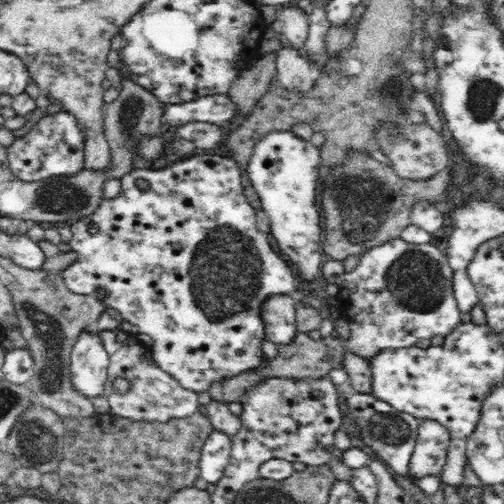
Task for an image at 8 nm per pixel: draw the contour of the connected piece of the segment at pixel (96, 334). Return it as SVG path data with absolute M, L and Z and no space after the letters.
M95 326L82 331L73 344L72 379L76 387L94 398L103 394L108 376L110 356L102 331Z

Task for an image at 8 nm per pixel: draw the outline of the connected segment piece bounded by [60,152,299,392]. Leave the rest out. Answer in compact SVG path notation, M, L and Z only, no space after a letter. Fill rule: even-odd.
M200 152L198 155L189 157L162 169L135 169L120 177L120 193L112 199L103 198L95 212L74 221L70 226L73 232L69 244L76 252L77 259L60 272L62 280L68 290L74 294L95 295L98 292L104 294L104 302L118 310L124 321L131 322L140 329L140 333L148 334L154 338L151 354L162 369L172 374L185 389L200 392L209 388L212 381L224 381L243 370L260 366L265 361L265 356L260 350L260 344L265 338L263 322L260 318L260 305L271 293L294 293L297 294L298 279L292 274L287 262L282 256L276 254L276 248L269 233L260 231L256 226L256 210L244 196L244 183L242 182L243 170L234 158L216 156L213 152ZM138 180L146 182L146 188L140 188ZM93 221L98 224L99 232L90 234L88 224Z

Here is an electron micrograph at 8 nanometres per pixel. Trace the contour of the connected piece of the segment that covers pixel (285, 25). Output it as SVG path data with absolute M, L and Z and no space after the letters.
M300 6L283 7L280 20L276 21L276 30L280 37L290 42L295 49L302 47L307 39L310 26L310 13Z

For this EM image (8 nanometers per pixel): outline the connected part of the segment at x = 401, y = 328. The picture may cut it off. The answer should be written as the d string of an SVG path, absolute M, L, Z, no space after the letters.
M401 236L369 248L360 255L358 265L346 273L340 284L344 290L336 298L336 311L349 324L350 337L347 350L372 363L384 350L414 346L421 338L446 336L462 320L460 305L454 290L454 275L447 255L432 244L410 244Z

